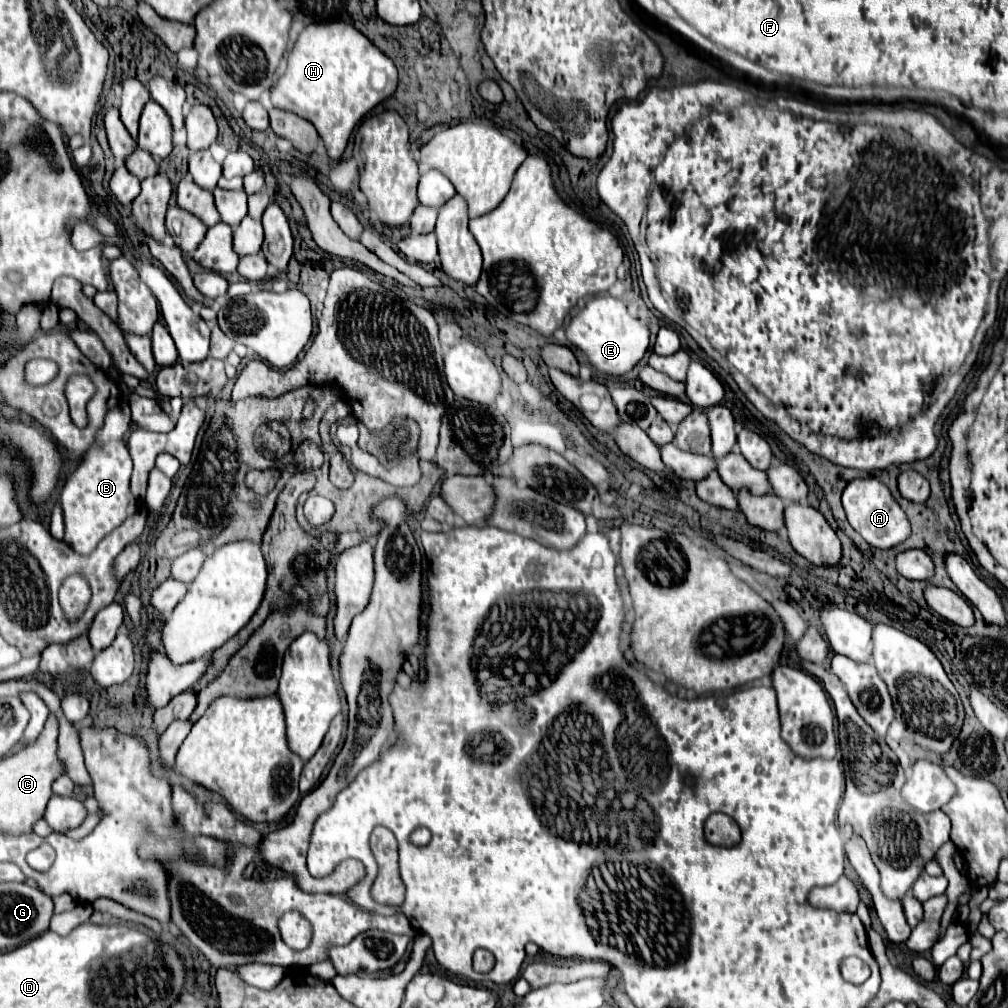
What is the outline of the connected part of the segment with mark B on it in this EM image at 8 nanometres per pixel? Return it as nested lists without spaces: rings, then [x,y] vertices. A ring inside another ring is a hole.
[[[128,403],[109,409],[105,423],[101,431],[95,435],[93,445],[87,449],[81,465],[75,469],[75,473],[67,479],[63,491],[61,491],[61,503],[63,503],[63,517],[65,517],[65,543],[71,545],[79,555],[91,555],[99,541],[107,537],[113,529],[117,529],[129,515],[137,511],[137,503],[133,503],[133,493],[129,489],[131,481],[131,459],[125,445],[125,433],[131,427],[131,411]]]

